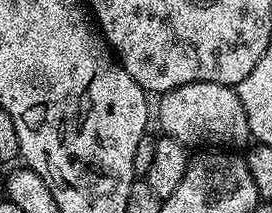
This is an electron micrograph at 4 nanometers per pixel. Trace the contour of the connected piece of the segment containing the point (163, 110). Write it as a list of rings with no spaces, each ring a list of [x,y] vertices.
[[[190,82],[163,93],[159,100],[160,105],[154,108],[155,119],[156,116],[160,119],[159,131],[189,150],[240,150],[249,143],[246,110],[235,87],[214,82]]]

